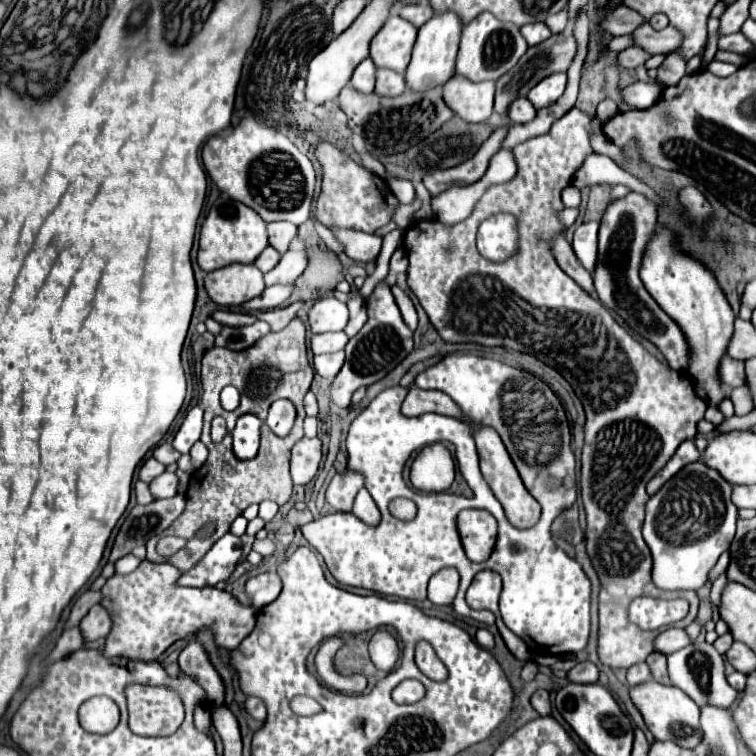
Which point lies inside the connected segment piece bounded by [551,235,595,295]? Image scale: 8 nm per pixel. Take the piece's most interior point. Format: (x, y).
(564, 255)

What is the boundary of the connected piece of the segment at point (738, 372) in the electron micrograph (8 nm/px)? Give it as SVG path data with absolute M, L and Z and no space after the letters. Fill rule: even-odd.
M723 357L719 363L719 381L727 389L741 387L745 383L745 371L743 371L743 361L735 361L731 357Z

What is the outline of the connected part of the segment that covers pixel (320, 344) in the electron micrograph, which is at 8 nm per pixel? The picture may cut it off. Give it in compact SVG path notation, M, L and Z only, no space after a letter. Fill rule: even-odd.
M339 331L339 333L321 333L321 335L313 335L311 339L311 351L315 355L319 353L333 353L333 351L341 351L347 345L349 337Z

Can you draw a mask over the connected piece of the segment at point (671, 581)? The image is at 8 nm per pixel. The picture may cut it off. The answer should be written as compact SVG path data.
M703 461L685 465L647 503L643 539L653 555L653 583L667 591L701 589L709 569L729 549L735 535L737 507L731 501L731 483Z

